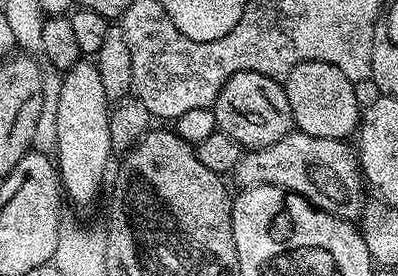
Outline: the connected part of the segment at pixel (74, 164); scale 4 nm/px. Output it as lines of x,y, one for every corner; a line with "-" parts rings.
80,59
70,69
64,70
59,87
59,107
55,111
55,164
64,196
68,200
70,197
77,205
89,205
96,199
109,169
109,157
114,156
110,108
109,96
107,91
103,91
103,82
92,60

